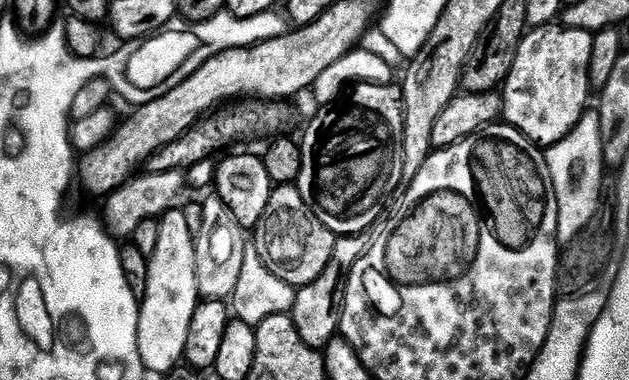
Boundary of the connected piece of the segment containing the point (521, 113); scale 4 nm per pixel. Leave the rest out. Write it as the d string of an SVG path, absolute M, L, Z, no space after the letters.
M562 22L532 27L524 36L517 50L517 58L513 62L513 70L505 81L507 92L502 95L502 115L506 123L524 132L531 141L540 146L550 146L566 138L577 127L589 108L587 95L591 92L593 61L597 56L594 38L596 37L590 31L569 28Z

